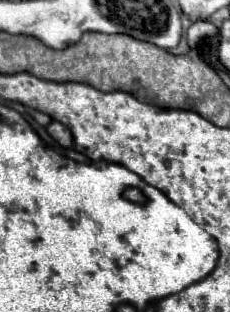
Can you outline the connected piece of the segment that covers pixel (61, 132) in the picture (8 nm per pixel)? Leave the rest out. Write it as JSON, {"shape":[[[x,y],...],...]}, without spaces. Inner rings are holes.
{"shape":[[[51,121],[51,123],[47,125],[47,133],[49,133],[57,143],[61,143],[61,147],[71,147],[71,145],[73,145],[73,135],[71,135],[71,131],[69,131],[65,125],[61,125],[59,121]]]}

